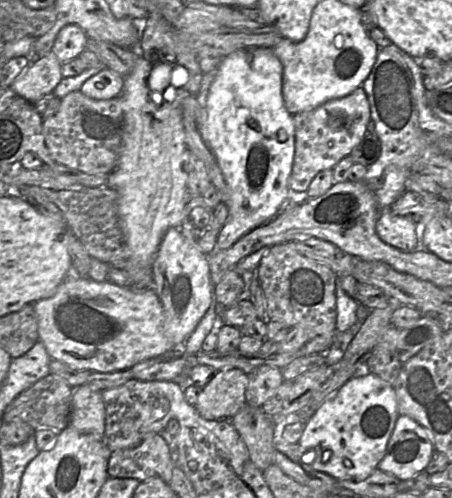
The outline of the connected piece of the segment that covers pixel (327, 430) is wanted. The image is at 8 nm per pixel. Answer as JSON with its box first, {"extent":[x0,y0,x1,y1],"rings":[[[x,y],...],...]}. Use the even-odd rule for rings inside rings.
{"extent":[298,370,399,480],"rings":[[[367,370],[355,374],[336,393],[327,399],[305,424],[298,442],[302,456],[308,451],[315,452],[310,466],[337,479],[362,480],[369,476],[383,459],[388,441],[399,417],[398,401],[395,390],[377,375]]]}

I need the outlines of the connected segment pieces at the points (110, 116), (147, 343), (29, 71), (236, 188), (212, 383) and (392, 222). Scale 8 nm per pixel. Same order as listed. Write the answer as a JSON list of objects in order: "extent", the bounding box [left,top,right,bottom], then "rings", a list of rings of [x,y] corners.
[{"extent":[42,91,124,175],"rings":[[[79,91],[61,99],[58,112],[43,120],[42,132],[52,159],[87,174],[109,175],[117,166],[122,152],[124,100],[117,96],[94,100]]]},{"extent":[34,278,174,373],"rings":[[[81,278],[64,282],[56,292],[34,303],[39,340],[51,359],[97,373],[131,368],[174,348],[165,330],[165,314],[154,291],[129,290],[110,281]]]},{"extent":[11,52,63,103],"rings":[[[52,52],[40,56],[14,80],[11,88],[20,97],[34,103],[44,95],[53,93],[63,78],[61,65]]]},{"extent":[202,48,295,250],"rings":[[[272,48],[239,49],[221,59],[206,99],[202,138],[210,147],[229,189],[229,211],[214,250],[226,250],[243,235],[274,219],[289,202],[288,180],[295,153],[295,127],[282,95],[283,65]]]},{"extent":[195,369,248,420],"rings":[[[240,369],[216,372],[200,392],[195,409],[207,420],[230,420],[246,405],[248,378]]]},{"extent":[376,210,419,252],"rings":[[[383,210],[376,223],[376,233],[386,244],[403,252],[414,252],[419,248],[417,224],[410,218]]]}]

